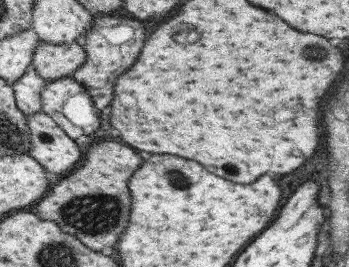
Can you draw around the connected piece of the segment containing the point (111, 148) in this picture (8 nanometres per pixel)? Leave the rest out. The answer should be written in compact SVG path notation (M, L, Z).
M94 143L88 147L80 167L59 178L33 210L40 219L56 222L64 233L70 233L94 251L114 247L128 225L130 191L128 179L140 167L136 151L122 143Z

